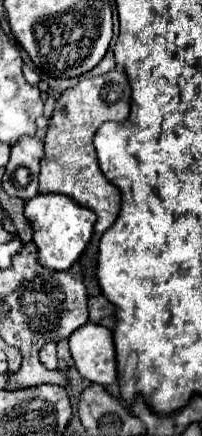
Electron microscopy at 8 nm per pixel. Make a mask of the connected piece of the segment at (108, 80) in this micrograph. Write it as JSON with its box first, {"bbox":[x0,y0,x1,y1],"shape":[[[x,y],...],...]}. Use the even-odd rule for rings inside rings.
{"bbox":[39,70,131,234],"shape":[[[119,70],[107,72],[97,78],[83,78],[77,86],[65,90],[55,102],[55,110],[45,136],[45,154],[41,160],[39,194],[65,194],[79,206],[97,214],[97,234],[103,234],[117,218],[121,206],[121,192],[105,180],[99,168],[93,134],[103,122],[125,122],[129,118],[131,88],[127,74]]]}

